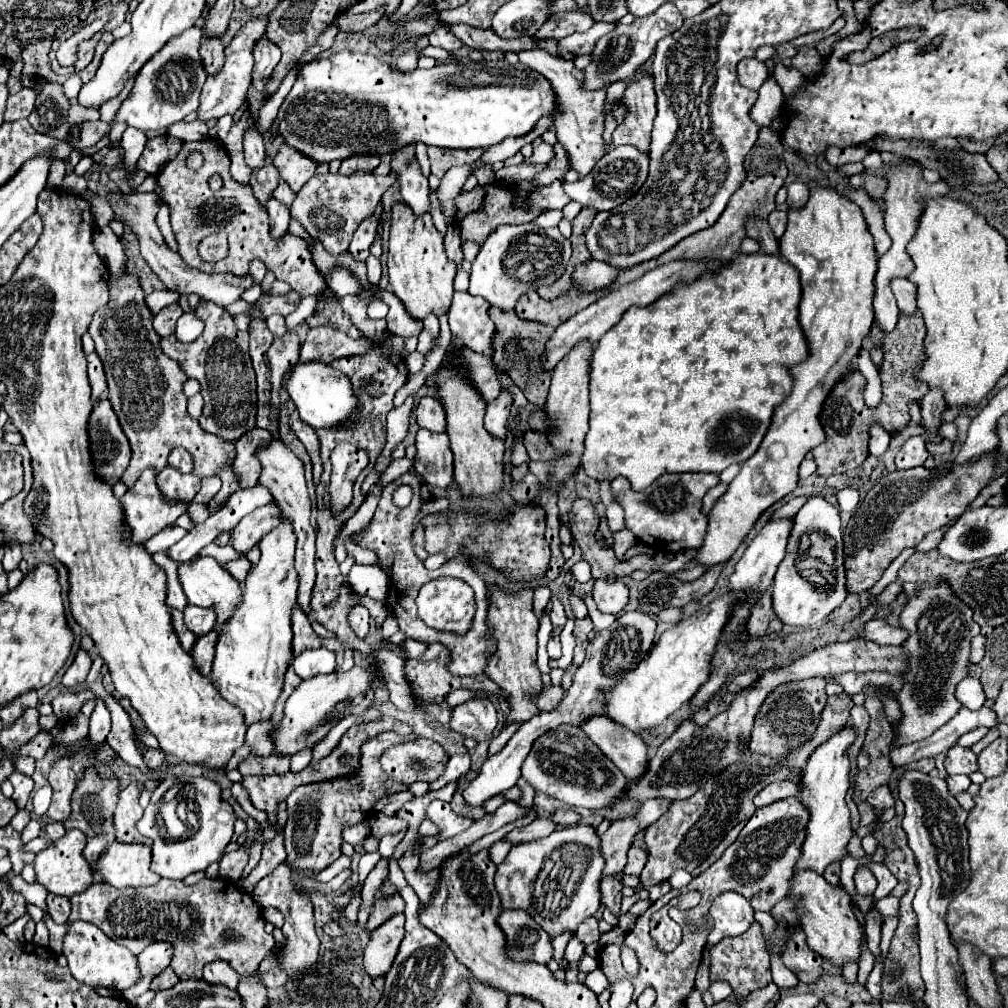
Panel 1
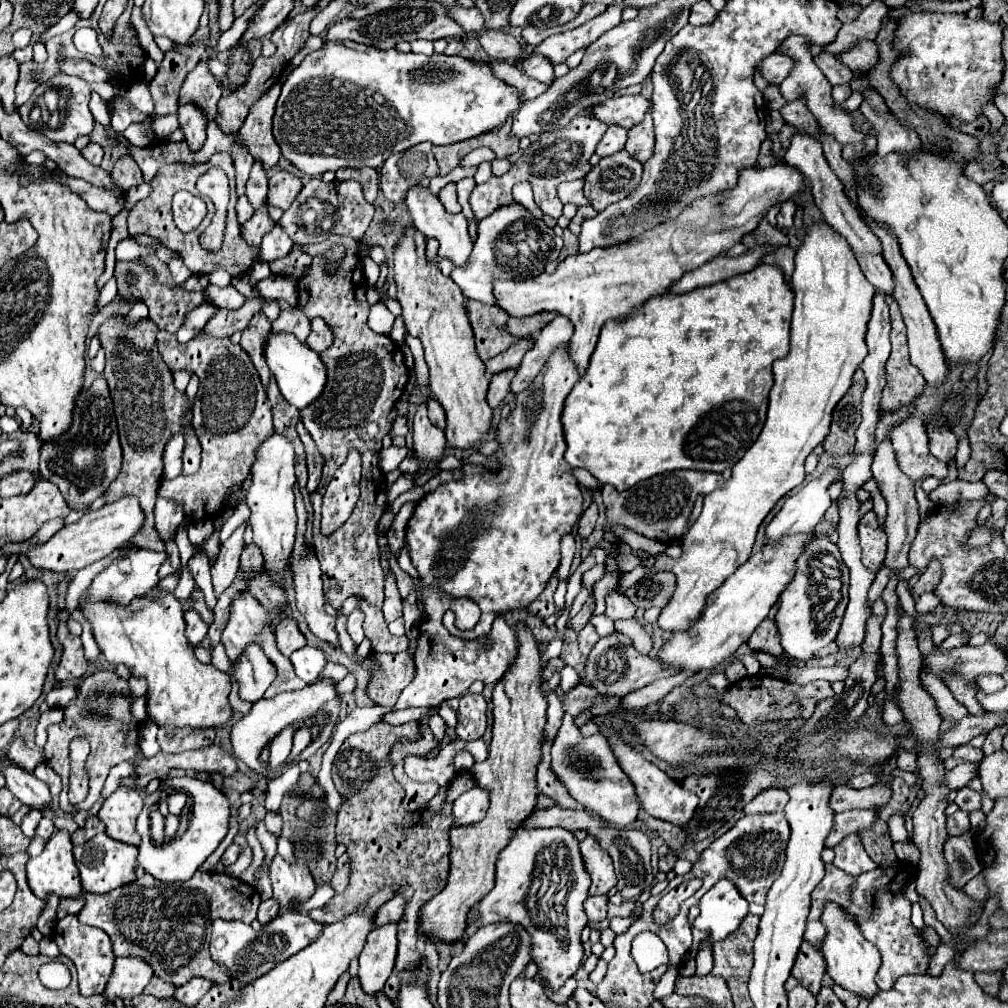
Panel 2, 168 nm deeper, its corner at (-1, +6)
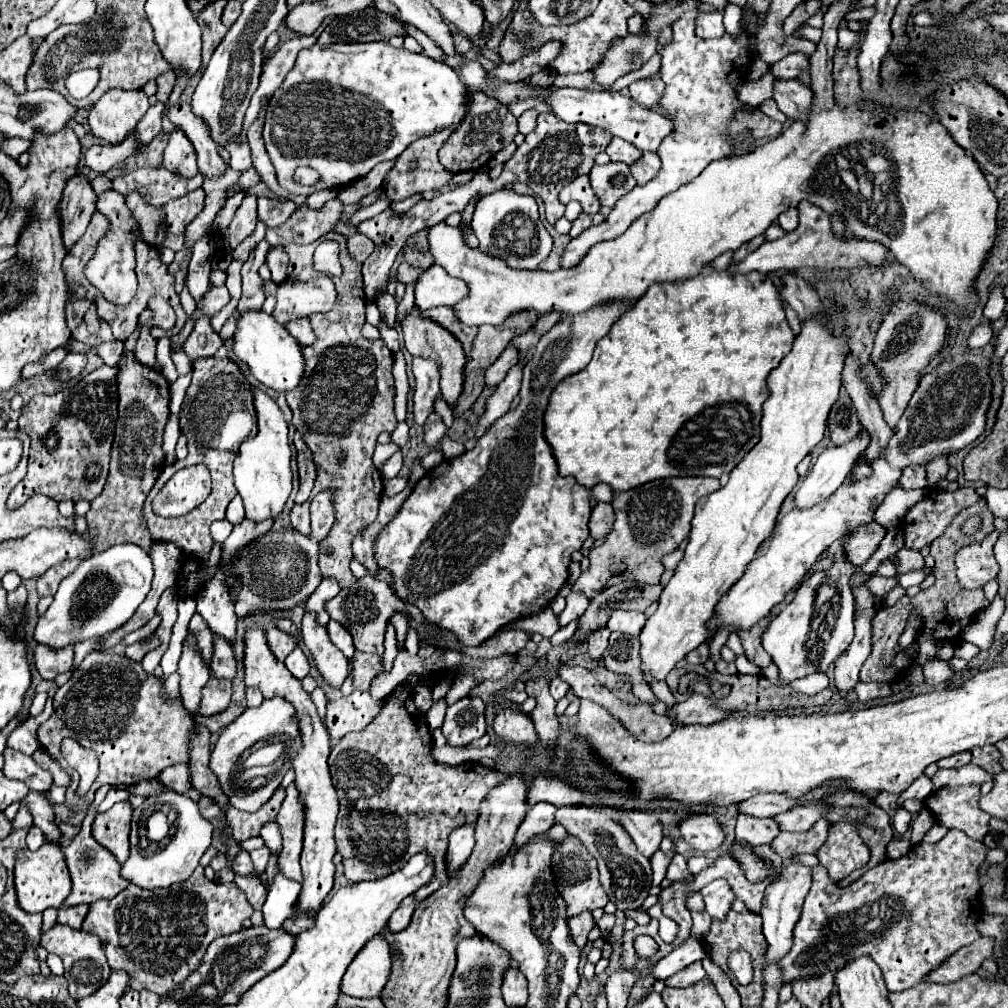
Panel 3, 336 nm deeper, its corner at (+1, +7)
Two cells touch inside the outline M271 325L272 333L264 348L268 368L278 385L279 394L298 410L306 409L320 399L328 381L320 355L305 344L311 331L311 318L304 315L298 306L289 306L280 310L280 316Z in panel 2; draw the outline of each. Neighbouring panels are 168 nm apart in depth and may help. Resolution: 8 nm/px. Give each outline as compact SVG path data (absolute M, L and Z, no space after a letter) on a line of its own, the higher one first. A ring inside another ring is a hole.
M289 306L280 310L280 316L271 325L273 333L291 333L298 341L305 342L311 331L311 318L298 306Z
M272 332L265 345L264 355L271 375L278 385L279 394L284 396L289 404L294 405L298 410L303 410L320 399L328 381L327 370L320 355L308 348L305 342L298 341L291 333Z

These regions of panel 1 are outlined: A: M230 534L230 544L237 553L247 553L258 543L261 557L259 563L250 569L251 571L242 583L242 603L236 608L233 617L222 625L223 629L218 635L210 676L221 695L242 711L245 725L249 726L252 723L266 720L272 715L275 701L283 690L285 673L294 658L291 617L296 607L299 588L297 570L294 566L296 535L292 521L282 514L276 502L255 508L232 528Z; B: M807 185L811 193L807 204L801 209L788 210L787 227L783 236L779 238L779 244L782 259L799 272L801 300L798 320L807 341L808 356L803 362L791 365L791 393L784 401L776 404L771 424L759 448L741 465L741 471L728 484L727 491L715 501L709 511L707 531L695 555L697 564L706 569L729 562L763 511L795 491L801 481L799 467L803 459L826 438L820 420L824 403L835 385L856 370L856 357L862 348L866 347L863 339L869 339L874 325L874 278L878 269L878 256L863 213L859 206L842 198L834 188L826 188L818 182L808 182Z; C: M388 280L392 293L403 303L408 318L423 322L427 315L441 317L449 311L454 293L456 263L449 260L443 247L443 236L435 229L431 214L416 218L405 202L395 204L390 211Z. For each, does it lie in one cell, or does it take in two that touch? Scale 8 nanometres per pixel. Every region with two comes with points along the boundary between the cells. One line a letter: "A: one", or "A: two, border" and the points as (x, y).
A: two, border (281, 513), (279, 515), (279, 522), (258, 542)
B: one
C: one

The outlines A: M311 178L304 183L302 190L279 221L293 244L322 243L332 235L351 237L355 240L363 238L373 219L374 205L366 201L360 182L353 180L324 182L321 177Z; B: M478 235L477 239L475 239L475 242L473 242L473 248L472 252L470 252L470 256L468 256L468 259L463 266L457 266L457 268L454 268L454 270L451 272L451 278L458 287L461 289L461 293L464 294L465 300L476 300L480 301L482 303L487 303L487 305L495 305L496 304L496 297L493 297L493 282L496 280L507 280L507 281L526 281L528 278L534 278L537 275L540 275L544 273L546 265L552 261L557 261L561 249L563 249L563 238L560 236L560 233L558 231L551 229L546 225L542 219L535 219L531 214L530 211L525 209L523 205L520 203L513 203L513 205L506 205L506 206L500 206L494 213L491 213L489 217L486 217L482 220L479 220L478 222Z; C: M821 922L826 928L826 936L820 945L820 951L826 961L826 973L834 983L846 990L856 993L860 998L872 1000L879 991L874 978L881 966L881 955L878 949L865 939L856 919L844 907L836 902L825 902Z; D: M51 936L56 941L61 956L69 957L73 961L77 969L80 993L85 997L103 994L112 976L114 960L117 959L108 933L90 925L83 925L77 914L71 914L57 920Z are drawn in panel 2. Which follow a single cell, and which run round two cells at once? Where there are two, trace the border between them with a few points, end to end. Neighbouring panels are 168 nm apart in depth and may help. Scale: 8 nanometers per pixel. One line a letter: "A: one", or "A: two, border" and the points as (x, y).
A: one
B: one
C: one
D: one

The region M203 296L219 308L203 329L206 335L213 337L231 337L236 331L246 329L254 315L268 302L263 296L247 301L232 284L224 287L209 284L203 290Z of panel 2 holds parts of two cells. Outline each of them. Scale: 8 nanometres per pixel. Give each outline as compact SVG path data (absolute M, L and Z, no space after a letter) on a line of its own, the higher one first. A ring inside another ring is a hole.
M209 284L206 289L203 290L203 296L206 301L212 302L212 304L218 306L218 308L233 310L244 305L245 301L247 301L246 297L232 284L224 287Z
M263 296L248 299L237 309L219 308L204 326L203 332L213 337L231 337L238 330L246 329L256 313L260 313L268 299Z

